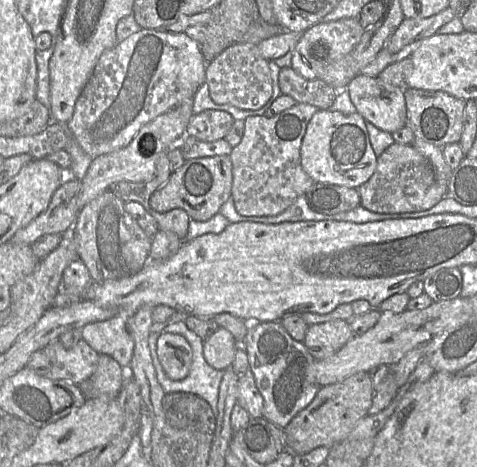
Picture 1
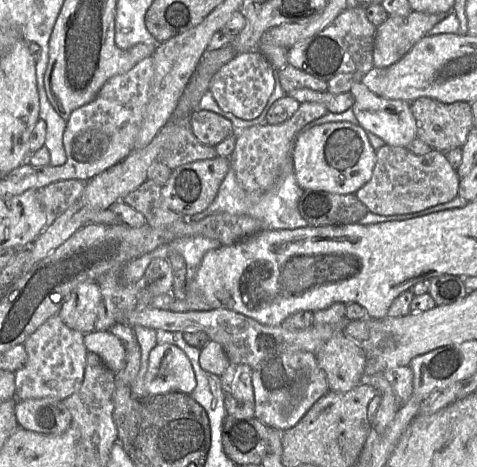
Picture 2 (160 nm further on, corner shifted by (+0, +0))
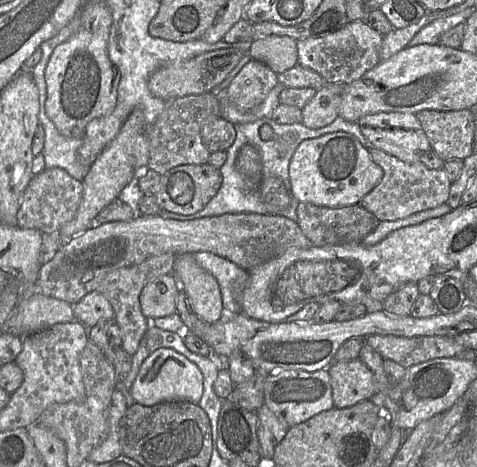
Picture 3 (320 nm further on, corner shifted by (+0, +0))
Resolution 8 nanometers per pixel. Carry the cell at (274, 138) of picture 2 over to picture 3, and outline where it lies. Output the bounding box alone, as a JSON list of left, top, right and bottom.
[301,85,341,129]

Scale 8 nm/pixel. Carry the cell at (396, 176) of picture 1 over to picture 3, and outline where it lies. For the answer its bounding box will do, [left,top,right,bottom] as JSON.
[358,147,452,221]

